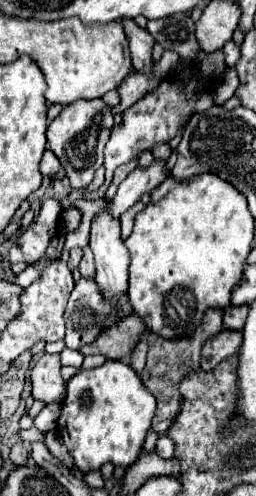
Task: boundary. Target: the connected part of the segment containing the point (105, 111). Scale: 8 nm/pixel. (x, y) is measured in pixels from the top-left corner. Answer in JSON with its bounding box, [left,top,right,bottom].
[48,99,112,189]

